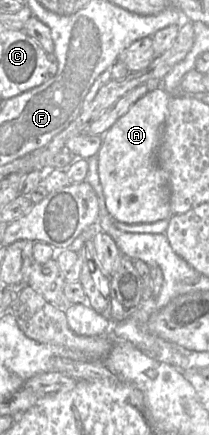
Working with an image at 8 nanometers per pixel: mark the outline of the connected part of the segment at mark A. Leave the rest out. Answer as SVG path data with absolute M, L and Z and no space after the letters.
M162 87L148 91L102 135L97 153L98 176L106 210L119 222L153 223L173 215L166 176L156 158L171 96Z

